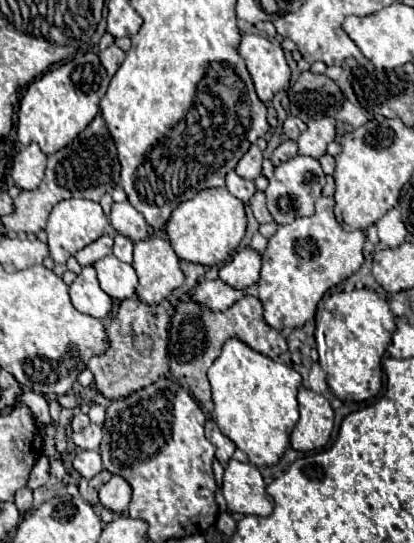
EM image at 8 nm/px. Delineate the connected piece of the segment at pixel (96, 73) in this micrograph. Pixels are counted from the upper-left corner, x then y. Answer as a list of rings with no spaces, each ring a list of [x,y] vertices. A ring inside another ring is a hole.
[[[85,52],[73,60],[49,70],[41,78],[33,80],[21,98],[17,134],[21,144],[37,142],[45,154],[55,154],[65,148],[87,124],[97,116],[99,102],[109,86],[109,76],[95,52]]]

